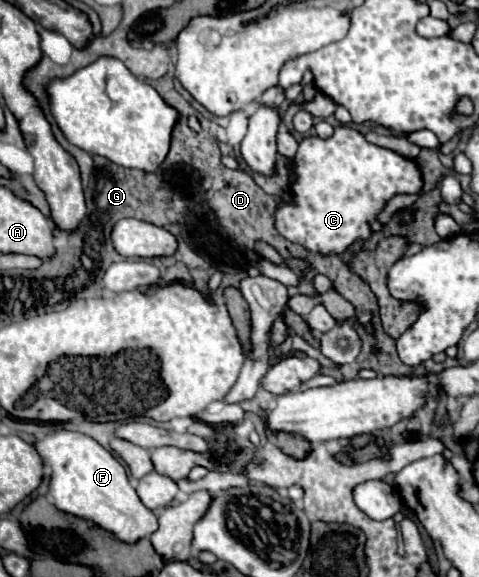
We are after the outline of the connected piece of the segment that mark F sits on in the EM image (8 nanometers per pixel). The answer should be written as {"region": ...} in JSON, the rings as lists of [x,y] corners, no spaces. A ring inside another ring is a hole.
{"region":[[[58,430],[44,436],[34,446],[44,464],[52,470],[50,496],[58,510],[98,524],[122,542],[138,542],[138,538],[148,538],[154,530],[158,530],[158,516],[142,506],[124,466],[94,438]]]}

